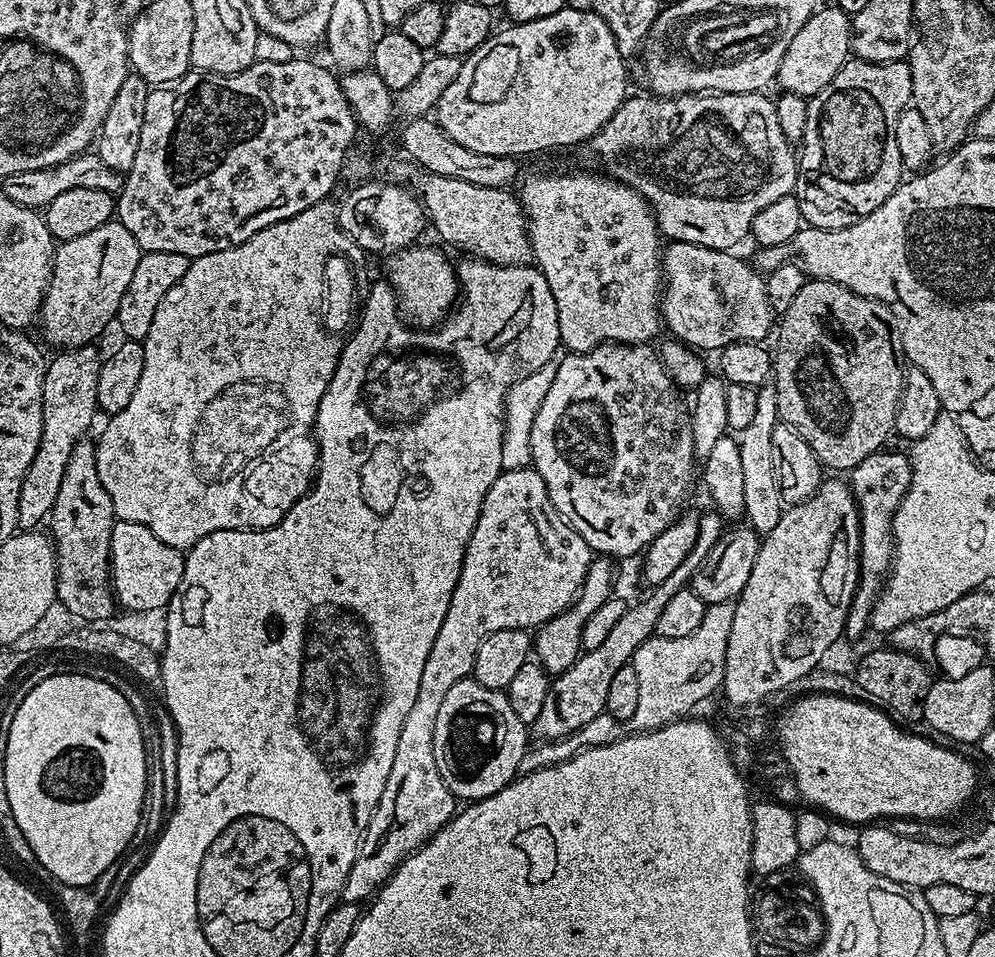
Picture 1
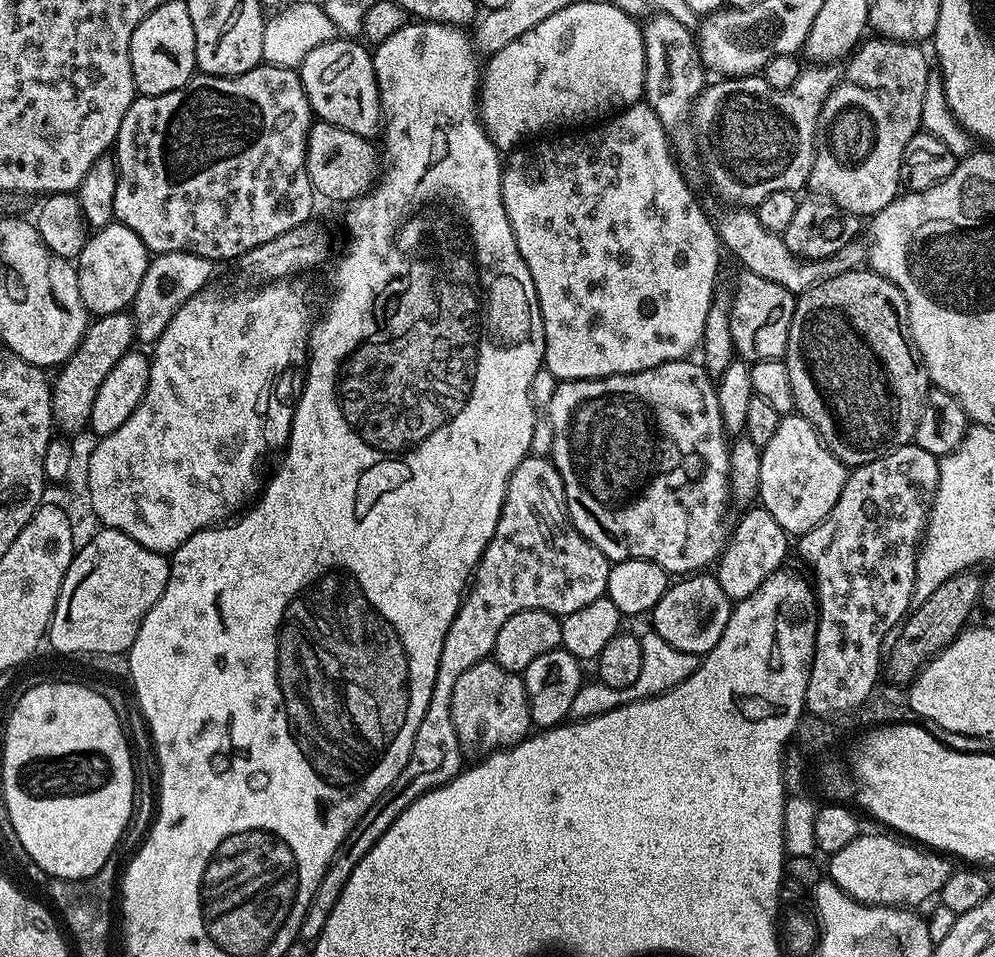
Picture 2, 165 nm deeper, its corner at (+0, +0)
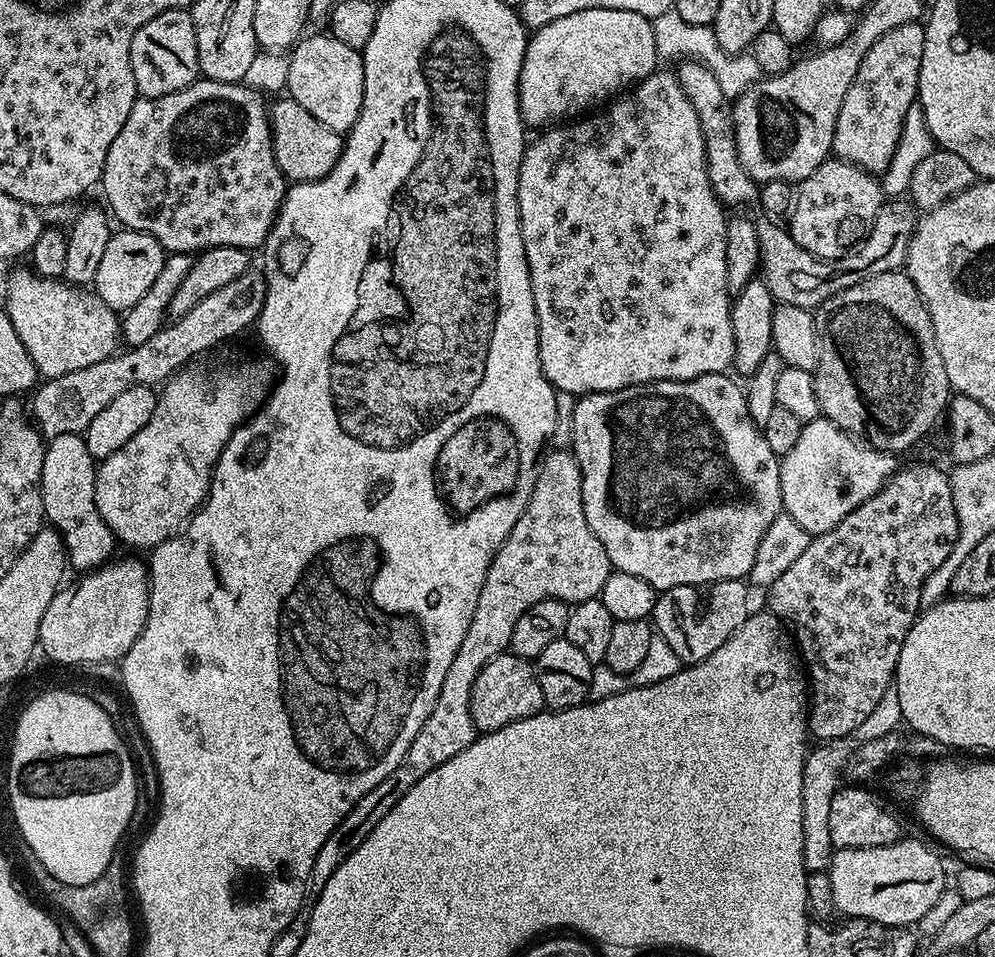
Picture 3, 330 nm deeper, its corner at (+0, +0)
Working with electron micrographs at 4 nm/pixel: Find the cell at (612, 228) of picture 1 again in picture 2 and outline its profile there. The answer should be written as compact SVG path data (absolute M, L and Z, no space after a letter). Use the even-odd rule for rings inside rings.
M647 102L632 104L629 108L625 108L623 112L615 113L611 118L605 119L599 126L589 127L587 130L581 131L579 134L560 134L557 140L548 140L552 138L544 138L533 148L524 148L528 146L520 146L511 153L512 156L507 157L506 163L503 165L500 173L500 185L502 186L502 202L506 210L506 218L510 218L510 226L514 230L514 238L518 242L518 254L522 254L522 262L526 262L526 266L530 270L530 278L534 278L534 290L538 294L538 302L542 310L542 322L544 323L544 363L543 367L548 369L550 374L556 376L557 381L562 380L597 380L603 376L621 376L622 374L630 374L631 372L641 372L642 370L650 370L659 364L665 364L671 360L683 360L689 355L691 348L695 349L699 345L702 338L702 330L706 326L706 314L710 314L710 306L712 305L713 296L717 295L716 288L716 271L720 268L720 252L722 253L722 245L718 239L718 228L715 223L708 221L706 213L700 209L700 204L696 201L696 196L692 193L690 185L684 181L682 173L676 169L676 164L672 161L672 152L668 149L669 133L662 126L662 122L658 118L658 114L654 114L654 110Z

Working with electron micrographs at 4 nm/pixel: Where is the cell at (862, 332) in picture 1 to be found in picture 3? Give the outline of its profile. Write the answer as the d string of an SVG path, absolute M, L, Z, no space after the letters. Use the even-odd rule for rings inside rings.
M897 270L895 272L874 274L854 286L834 294L825 304L815 309L814 319L816 321L816 334L820 341L820 349L818 350L816 371L812 373L812 377L814 378L814 394L818 394L820 416L825 420L834 422L849 436L867 442L880 452L901 454L900 452L906 451L907 448L914 447L935 426L936 419L939 416L941 419L945 415L950 399L950 389L946 378L946 366L942 363L942 350L938 350L938 342L934 334L934 326L930 322L930 314L926 310L924 300L918 294L918 290L908 276L907 271Z

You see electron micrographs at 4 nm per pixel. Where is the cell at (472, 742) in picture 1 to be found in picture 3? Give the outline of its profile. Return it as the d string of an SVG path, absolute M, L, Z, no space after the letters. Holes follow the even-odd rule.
M511 651L503 652L482 666L478 678L474 678L474 690L470 690L470 714L477 733L497 732L502 726L510 726L510 722L537 716L543 711L542 686L538 686L536 665L531 660L514 656Z

